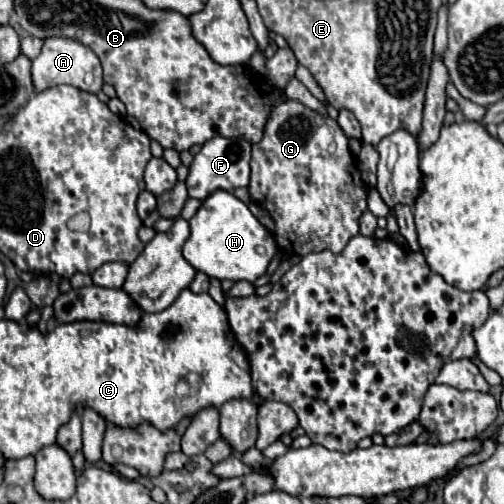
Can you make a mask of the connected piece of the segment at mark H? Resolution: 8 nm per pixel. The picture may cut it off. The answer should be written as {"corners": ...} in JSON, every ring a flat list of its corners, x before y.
{"corners":[[218,189,204,199,198,213,190,219,190,237,184,243,182,253,196,271,206,273,208,277,254,283,266,273,276,255,276,241,252,215,246,203,236,199,232,193]]}

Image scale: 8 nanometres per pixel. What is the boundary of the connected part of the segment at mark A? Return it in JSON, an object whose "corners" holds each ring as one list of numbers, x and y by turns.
{"corners":[[50,37,44,41,40,55,32,61,32,81,34,81,36,91,44,91,48,87,68,83,88,93,98,93,104,83,102,67,100,67,96,53,90,47,82,45,80,41,74,41,68,37]]}

